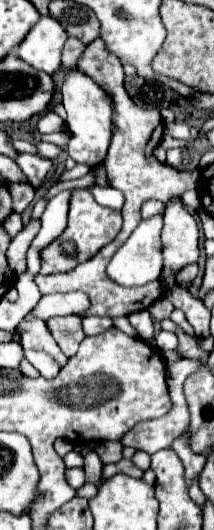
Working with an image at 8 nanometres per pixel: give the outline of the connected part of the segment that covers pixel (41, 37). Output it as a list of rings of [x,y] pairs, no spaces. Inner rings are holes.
[[[40,16],[34,28],[18,44],[18,58],[36,70],[54,74],[60,68],[60,52],[68,34],[50,16]]]

